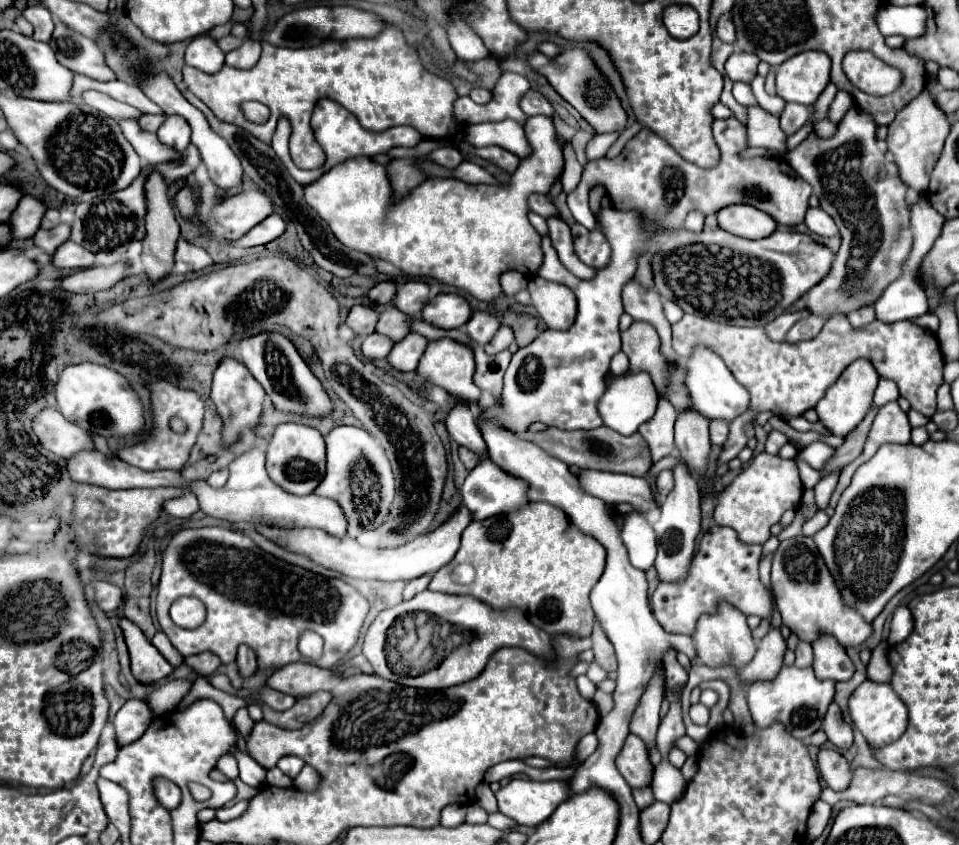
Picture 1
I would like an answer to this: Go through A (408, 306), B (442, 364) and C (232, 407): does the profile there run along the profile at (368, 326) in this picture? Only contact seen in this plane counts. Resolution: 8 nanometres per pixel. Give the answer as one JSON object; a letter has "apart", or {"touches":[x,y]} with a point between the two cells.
{"A":"apart","B":"apart","C":"apart"}

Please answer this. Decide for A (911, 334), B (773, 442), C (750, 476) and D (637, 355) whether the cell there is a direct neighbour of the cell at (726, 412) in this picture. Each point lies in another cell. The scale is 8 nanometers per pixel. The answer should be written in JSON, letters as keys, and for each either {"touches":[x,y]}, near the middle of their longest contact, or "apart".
{"A":{"touches":[726,367]},"B":"apart","C":"apart","D":{"touches":[685,383]}}

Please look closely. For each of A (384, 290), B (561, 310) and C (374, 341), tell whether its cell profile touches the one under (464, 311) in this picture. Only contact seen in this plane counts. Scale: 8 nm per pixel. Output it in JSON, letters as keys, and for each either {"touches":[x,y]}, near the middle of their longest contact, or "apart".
{"A":"apart","B":"apart","C":"apart"}

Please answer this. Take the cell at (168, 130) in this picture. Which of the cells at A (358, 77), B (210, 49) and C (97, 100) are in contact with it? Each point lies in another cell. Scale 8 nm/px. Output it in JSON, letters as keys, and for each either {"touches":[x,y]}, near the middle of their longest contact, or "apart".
{"A":"apart","B":"apart","C":"apart"}

